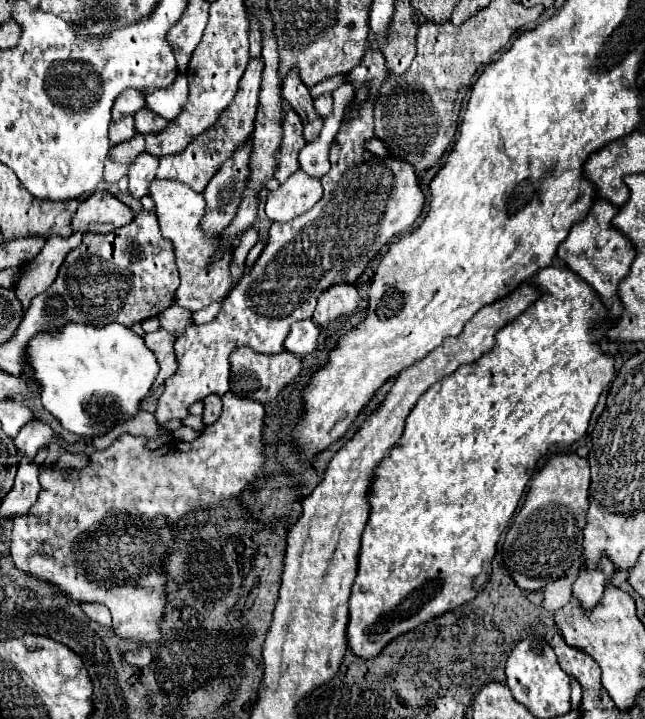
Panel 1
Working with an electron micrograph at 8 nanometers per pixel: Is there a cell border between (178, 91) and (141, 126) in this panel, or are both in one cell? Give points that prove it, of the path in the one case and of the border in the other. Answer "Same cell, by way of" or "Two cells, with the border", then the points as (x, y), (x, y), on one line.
Two cells, with the border (147, 108), (151, 109), (151, 112), (157, 113), (160, 117), (168, 119), (169, 122)

